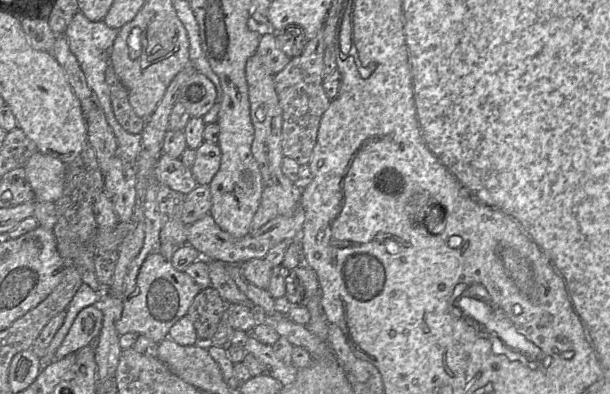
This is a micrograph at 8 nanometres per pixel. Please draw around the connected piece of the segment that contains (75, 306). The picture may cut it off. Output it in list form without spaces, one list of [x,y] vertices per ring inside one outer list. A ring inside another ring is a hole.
[[[82,283],[73,299],[66,308],[66,316],[60,329],[54,335],[46,354],[41,359],[41,370],[55,360],[55,353],[69,332],[75,318],[81,310],[98,303],[102,299],[102,292],[94,291],[90,286]]]

